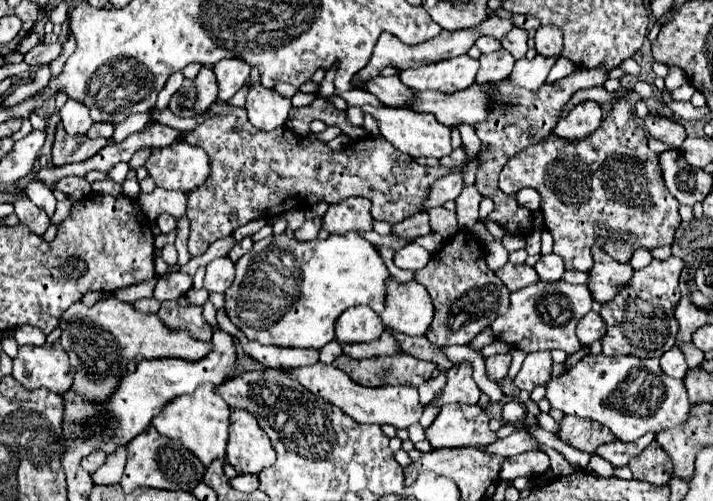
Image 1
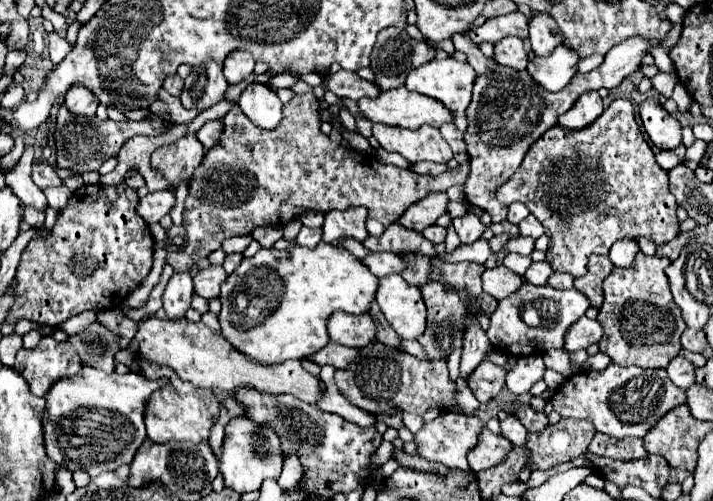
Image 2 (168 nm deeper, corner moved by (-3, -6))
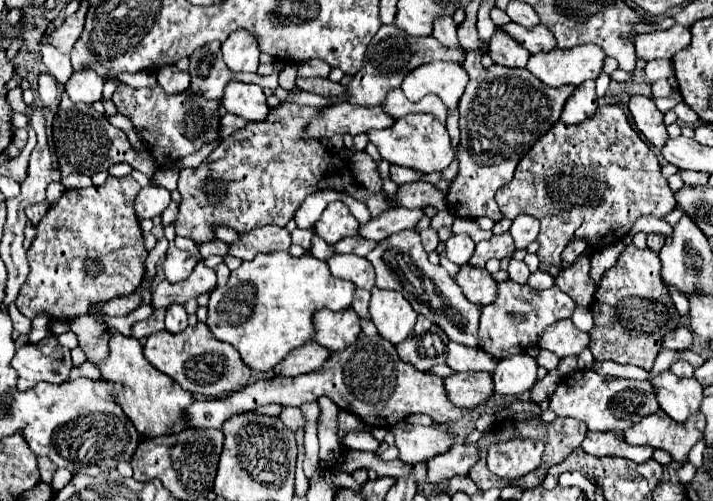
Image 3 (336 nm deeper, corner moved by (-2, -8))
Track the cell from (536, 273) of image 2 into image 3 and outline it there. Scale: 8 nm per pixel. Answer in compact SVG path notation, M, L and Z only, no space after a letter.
M511 259L511 263L509 263L509 275L511 275L511 279L513 281L517 281L517 283L525 283L527 279L529 279L529 275L531 275L531 271L529 271L529 267L523 263L523 261L515 261L515 259Z

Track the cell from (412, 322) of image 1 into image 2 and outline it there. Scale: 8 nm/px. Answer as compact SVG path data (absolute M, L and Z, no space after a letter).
M388 275L380 279L376 301L402 339L416 339L424 333L426 305L418 287L410 287L400 275Z

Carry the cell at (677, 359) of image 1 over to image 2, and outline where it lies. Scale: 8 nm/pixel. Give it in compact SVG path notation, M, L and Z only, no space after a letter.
M674 357L666 371L668 371L668 377L672 379L672 383L678 385L680 389L686 389L688 385L694 383L696 367L688 359L684 359L684 357Z

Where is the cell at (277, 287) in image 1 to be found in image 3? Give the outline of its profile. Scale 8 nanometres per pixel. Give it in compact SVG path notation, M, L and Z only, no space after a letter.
M287 251L243 261L241 267L231 273L227 287L229 289L217 287L211 291L207 325L217 339L231 343L241 353L241 359L255 371L275 369L293 349L313 341L315 311L351 309L357 289L351 281L335 279L327 263L315 259L311 253L293 257Z

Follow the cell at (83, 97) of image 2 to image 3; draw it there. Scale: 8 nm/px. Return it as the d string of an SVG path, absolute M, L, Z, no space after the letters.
M85 69L71 75L71 79L65 83L65 91L73 103L93 105L101 101L103 79L93 69Z

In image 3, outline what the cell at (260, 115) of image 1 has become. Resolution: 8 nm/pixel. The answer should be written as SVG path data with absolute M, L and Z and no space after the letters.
M229 83L221 103L225 105L227 113L243 117L249 123L263 121L269 115L267 97L255 83Z

